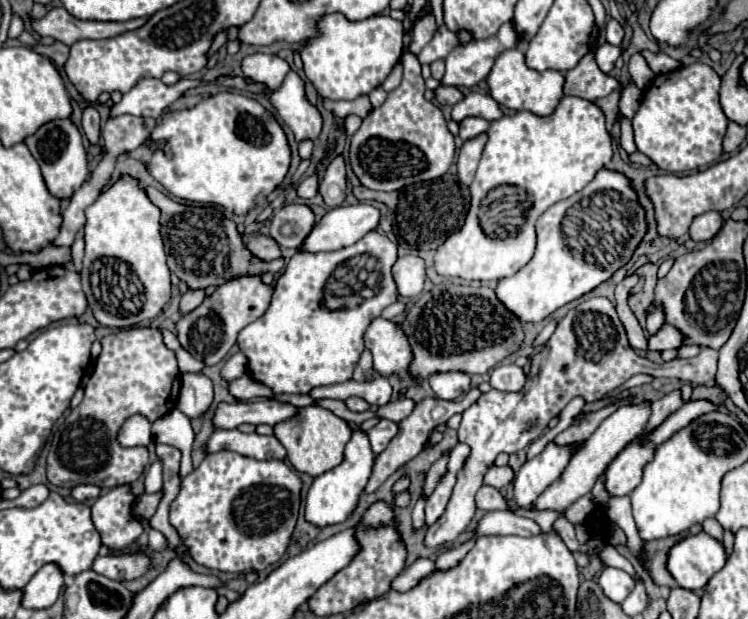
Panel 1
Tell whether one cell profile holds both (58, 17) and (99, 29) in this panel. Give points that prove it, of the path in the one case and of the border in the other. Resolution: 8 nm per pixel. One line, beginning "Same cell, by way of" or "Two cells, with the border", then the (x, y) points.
Same cell, by way of (71, 28)

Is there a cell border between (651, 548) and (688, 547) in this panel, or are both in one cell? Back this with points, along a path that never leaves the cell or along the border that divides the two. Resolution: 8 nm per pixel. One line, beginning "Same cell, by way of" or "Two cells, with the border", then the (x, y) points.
Two cells, with the border (678, 587), (677, 581), (671, 576), (667, 568), (667, 562), (671, 548), (680, 541)

